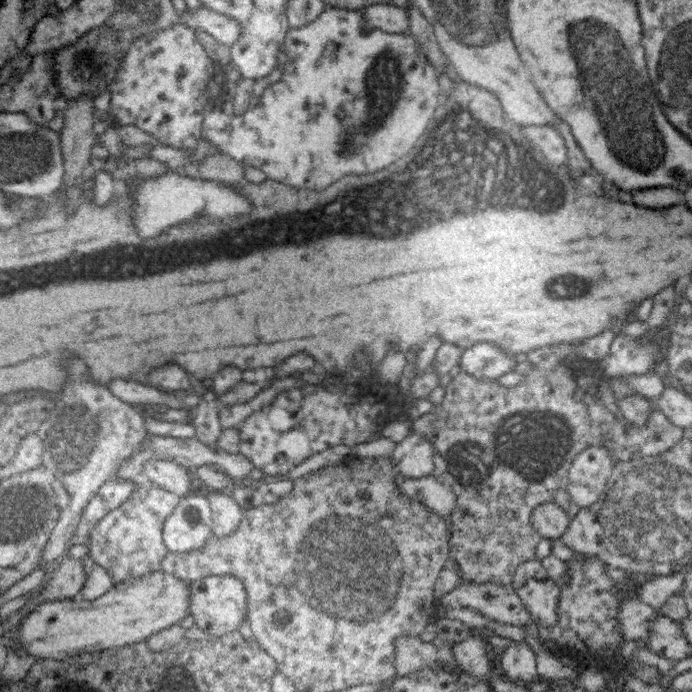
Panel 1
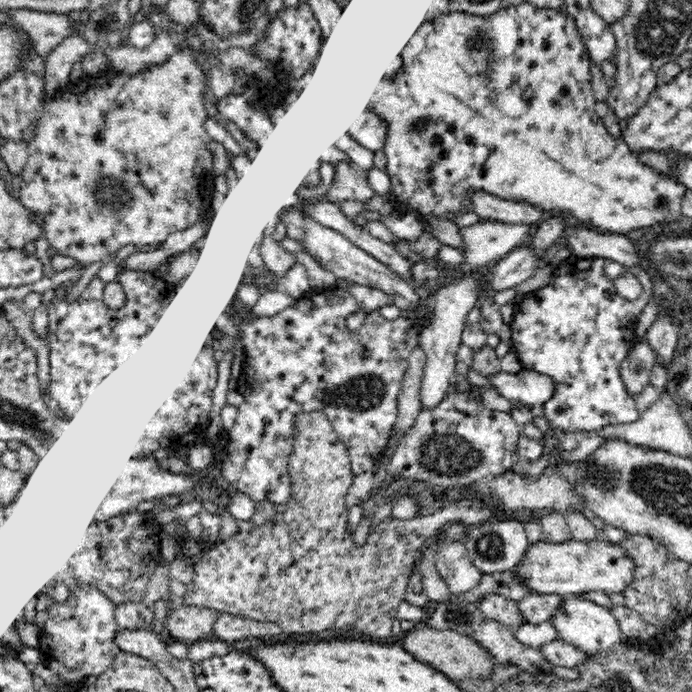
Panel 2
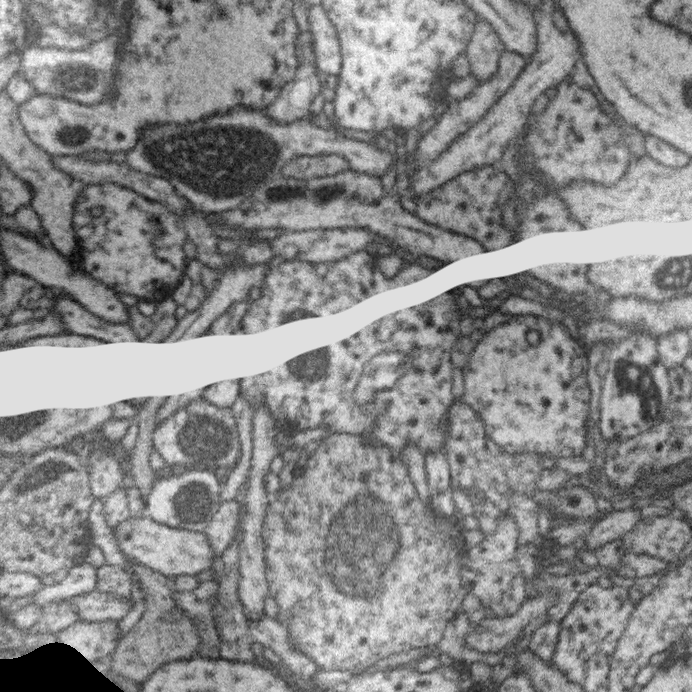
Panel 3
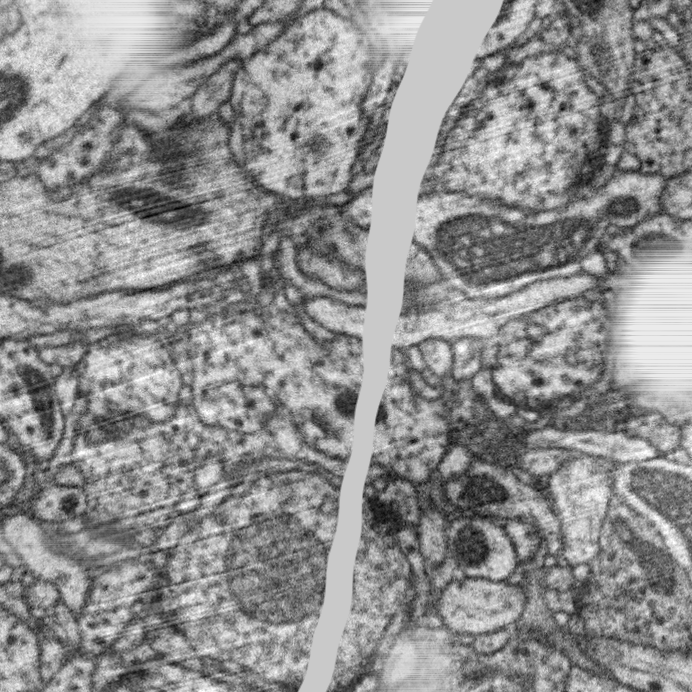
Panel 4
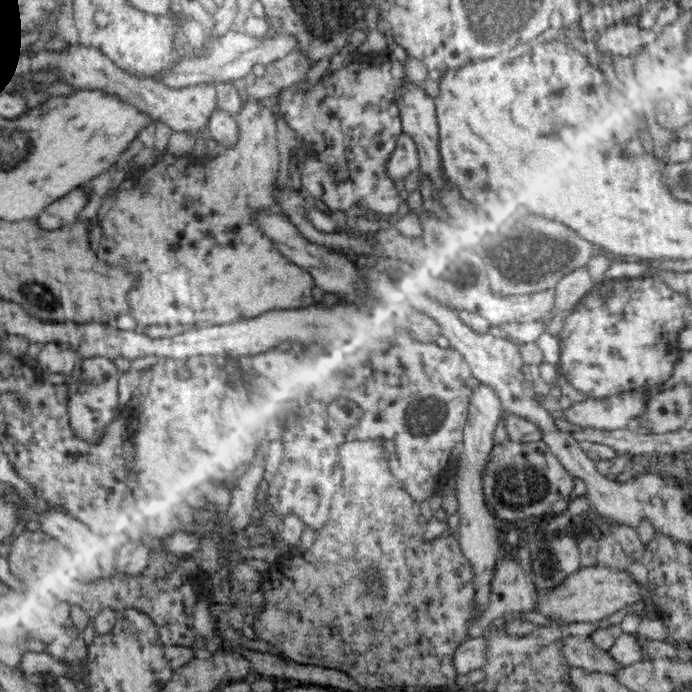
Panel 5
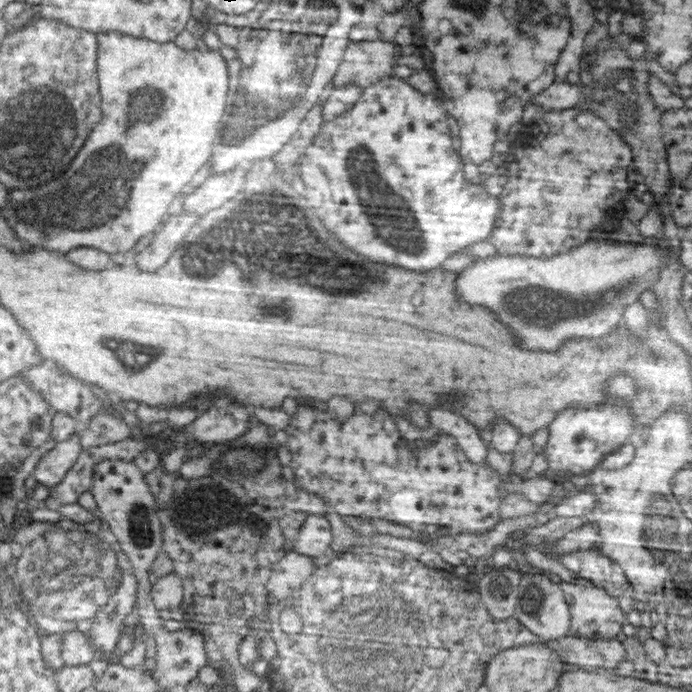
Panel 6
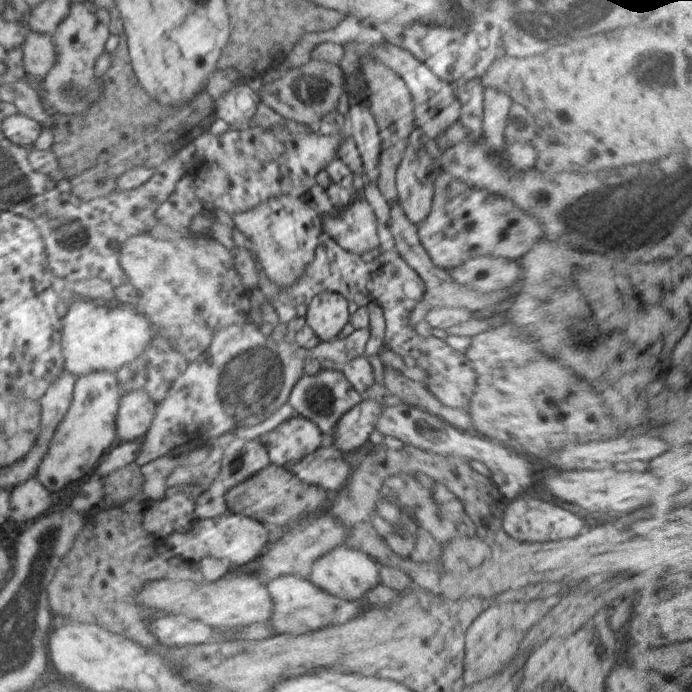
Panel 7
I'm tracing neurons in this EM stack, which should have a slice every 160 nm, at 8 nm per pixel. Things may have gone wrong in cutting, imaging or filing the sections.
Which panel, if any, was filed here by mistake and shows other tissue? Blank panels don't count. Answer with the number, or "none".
7

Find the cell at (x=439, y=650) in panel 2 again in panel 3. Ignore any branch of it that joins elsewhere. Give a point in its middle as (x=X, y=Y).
(x=166, y=633)

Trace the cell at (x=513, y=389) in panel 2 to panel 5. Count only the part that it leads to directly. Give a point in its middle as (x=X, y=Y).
(x=614, y=413)

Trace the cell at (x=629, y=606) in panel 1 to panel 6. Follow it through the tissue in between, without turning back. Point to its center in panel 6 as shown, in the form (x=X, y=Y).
(x=131, y=686)

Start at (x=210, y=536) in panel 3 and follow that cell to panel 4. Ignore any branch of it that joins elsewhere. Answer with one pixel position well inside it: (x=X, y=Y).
(x=433, y=545)

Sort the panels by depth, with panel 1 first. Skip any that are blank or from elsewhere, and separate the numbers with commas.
1, 6, 4, 3, 5, 2

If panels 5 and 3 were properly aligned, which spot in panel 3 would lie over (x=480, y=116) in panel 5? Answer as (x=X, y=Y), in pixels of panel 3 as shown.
(x=266, y=25)

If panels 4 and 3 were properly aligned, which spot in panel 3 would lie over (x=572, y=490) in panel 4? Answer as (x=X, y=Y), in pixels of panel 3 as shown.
(x=114, y=428)

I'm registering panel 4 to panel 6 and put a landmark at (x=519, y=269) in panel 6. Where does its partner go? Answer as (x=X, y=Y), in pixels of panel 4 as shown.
(x=478, y=203)

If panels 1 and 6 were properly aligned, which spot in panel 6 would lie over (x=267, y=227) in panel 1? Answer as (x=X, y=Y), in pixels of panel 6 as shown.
(x=468, y=300)

